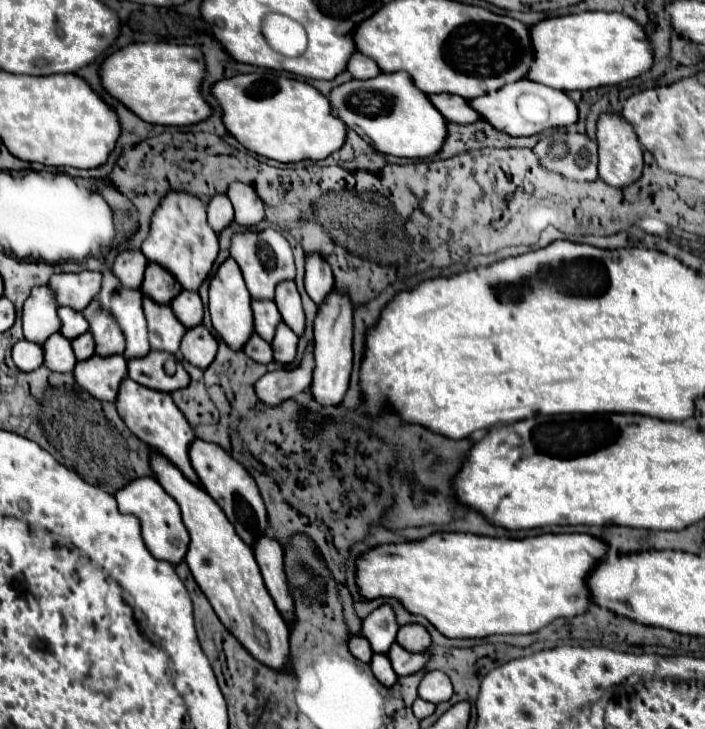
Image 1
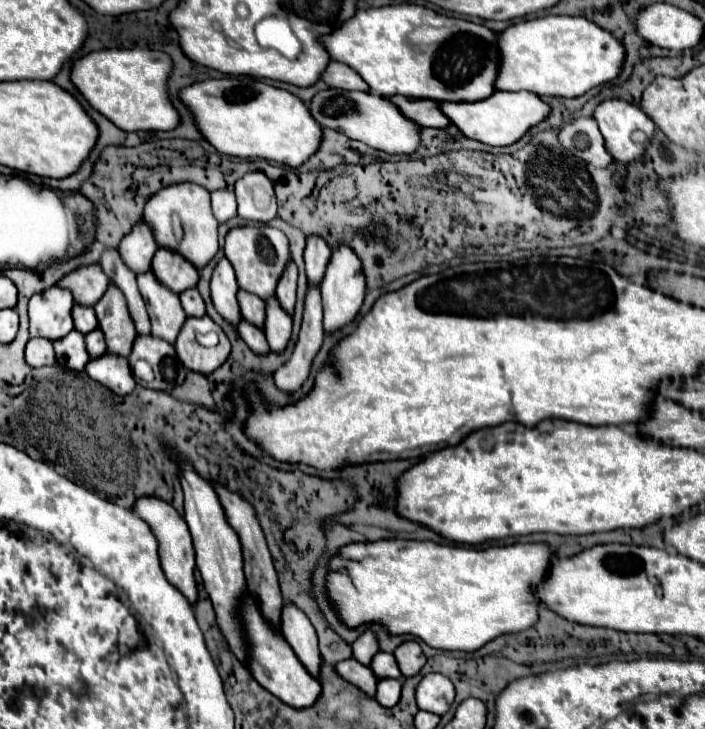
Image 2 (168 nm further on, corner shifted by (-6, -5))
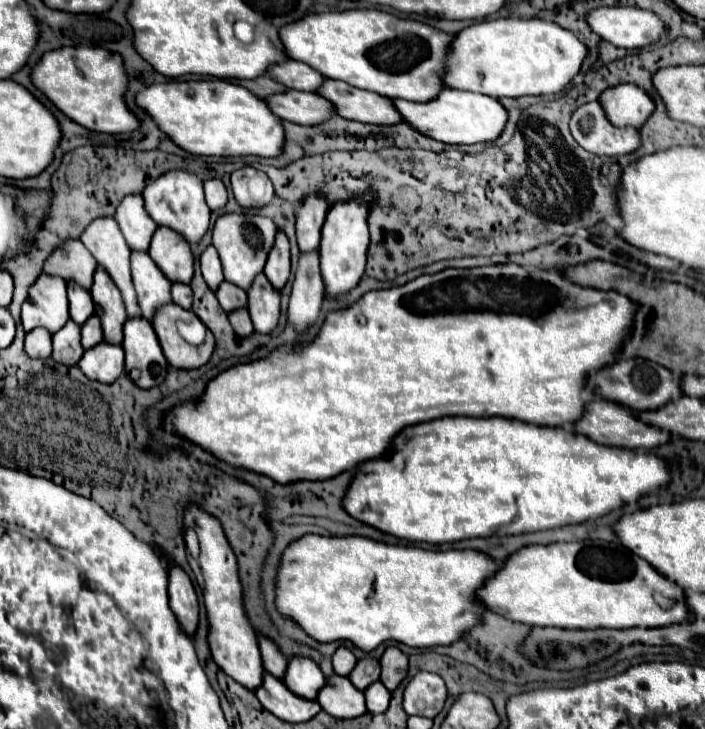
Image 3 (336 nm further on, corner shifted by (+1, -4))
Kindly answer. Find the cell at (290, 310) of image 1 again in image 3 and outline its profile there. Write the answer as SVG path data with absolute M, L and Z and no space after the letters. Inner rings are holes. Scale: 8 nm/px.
M282 230L276 232L276 240L268 254L264 274L276 290L282 290L290 276L290 244L288 244L288 236Z

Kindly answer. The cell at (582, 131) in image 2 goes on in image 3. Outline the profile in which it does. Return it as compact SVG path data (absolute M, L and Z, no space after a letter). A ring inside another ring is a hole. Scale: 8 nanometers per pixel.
M592 100L592 102L582 104L582 106L572 114L570 130L572 130L574 140L576 140L584 150L588 150L588 152L592 152L592 154L598 154L598 156L632 154L632 152L636 152L636 148L640 148L640 132L638 132L636 128L632 128L632 126L624 126L624 128L614 126L614 124L606 118L606 112L602 110L600 100Z

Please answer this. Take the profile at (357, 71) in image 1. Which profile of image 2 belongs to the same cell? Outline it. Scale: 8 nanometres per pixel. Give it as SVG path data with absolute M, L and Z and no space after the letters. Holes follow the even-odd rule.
M331 61L331 67L327 67L327 75L323 75L323 81L325 81L329 87L335 87L335 89L369 91L369 87L367 87L367 83L361 79L361 75L357 75L355 69L351 69L351 67L345 65L345 63L339 63L339 61Z

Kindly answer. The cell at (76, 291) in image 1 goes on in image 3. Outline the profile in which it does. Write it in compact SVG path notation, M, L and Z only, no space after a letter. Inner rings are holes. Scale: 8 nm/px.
M66 240L54 248L44 264L44 272L60 276L64 280L74 280L84 288L92 286L92 276L96 270L96 260L88 254L80 240Z

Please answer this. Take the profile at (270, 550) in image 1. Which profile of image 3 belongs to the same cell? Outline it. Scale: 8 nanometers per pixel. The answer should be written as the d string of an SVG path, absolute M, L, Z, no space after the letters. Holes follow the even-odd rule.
M292 658L288 662L288 670L284 676L284 684L288 690L300 698L316 700L316 694L324 688L324 674L318 664L310 658Z

